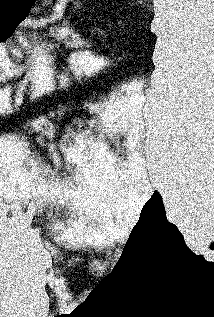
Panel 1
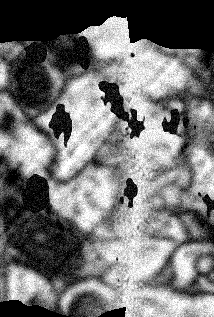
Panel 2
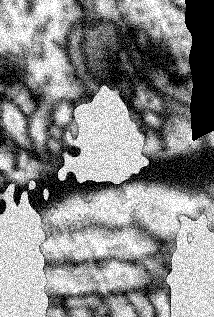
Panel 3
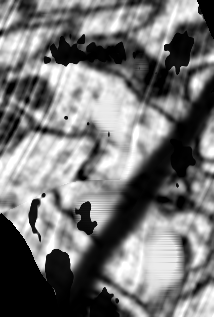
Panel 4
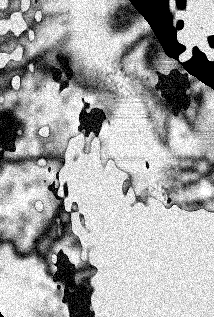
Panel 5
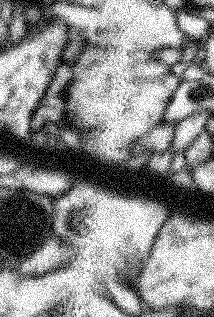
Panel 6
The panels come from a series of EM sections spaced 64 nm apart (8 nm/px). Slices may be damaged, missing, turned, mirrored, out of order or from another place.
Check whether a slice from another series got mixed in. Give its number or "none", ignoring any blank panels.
none

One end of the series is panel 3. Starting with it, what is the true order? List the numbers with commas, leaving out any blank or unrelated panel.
3, 2, 1, 4, 5, 6

